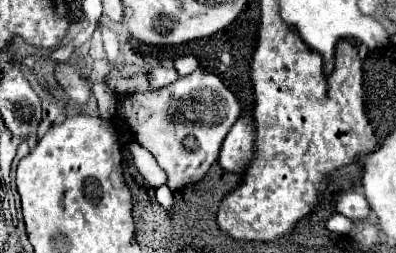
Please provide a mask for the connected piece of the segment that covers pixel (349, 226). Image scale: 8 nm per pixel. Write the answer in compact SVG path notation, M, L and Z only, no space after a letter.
M332 215L328 219L328 229L336 231L336 233L342 233L342 235L350 235L350 231L354 229L354 221L344 217L344 215Z

